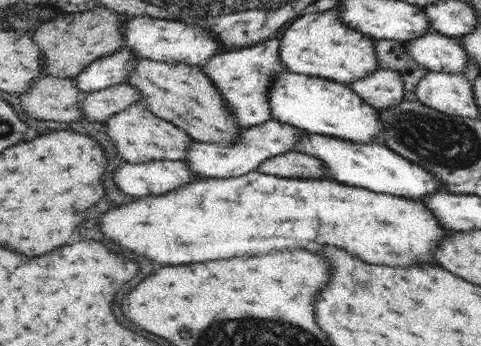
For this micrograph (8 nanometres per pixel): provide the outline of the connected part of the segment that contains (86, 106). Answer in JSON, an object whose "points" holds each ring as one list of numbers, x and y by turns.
{"points":[[124,82,114,87,86,93,84,99,80,99,80,110,88,122,104,122,108,117,140,100,140,90]]}

